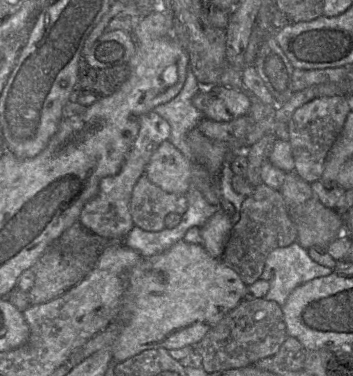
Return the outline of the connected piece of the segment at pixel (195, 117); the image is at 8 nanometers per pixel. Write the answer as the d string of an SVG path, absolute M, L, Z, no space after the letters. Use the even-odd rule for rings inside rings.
M189 67L185 83L179 94L168 103L158 105L153 109L155 113L165 119L170 125L168 141L170 141L188 159L194 159L194 156L187 141L187 134L192 129L196 128L198 123L203 119L202 113L192 103L193 97L201 89L202 86L199 84L193 71Z

